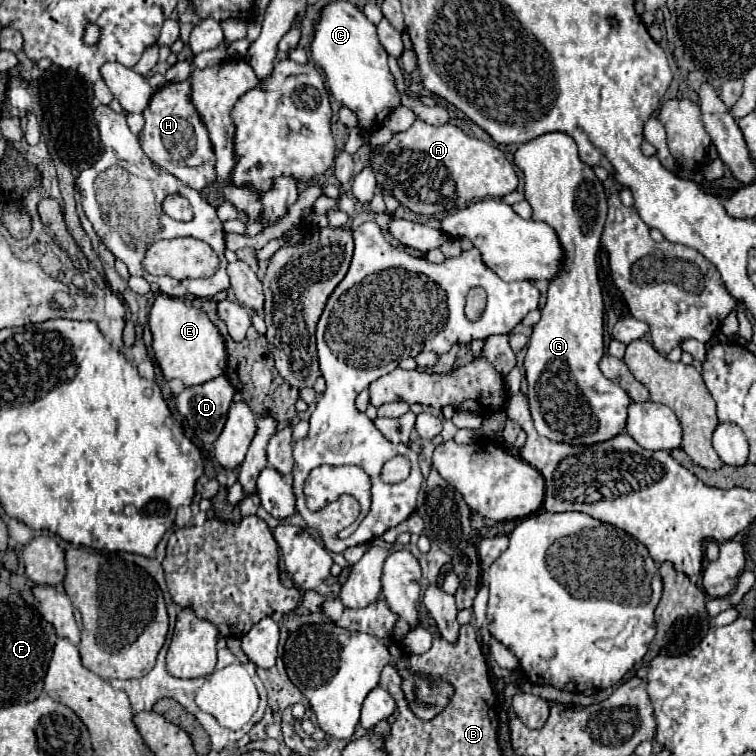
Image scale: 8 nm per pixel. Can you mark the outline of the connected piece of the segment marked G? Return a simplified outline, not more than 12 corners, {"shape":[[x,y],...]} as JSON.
{"shape":[[569,135],[515,153],[563,261],[533,327],[537,433],[625,433],[605,355],[597,251],[607,199]]}

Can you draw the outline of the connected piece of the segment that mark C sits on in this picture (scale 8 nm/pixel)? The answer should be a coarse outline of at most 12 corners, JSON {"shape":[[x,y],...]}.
{"shape":[[355,5],[315,25],[311,55],[363,131],[401,105],[377,39]]}

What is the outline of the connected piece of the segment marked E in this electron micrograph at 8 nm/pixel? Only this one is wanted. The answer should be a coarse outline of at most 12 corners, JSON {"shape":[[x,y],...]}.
{"shape":[[159,295],[149,311],[167,381],[225,375],[225,339],[203,309]]}

